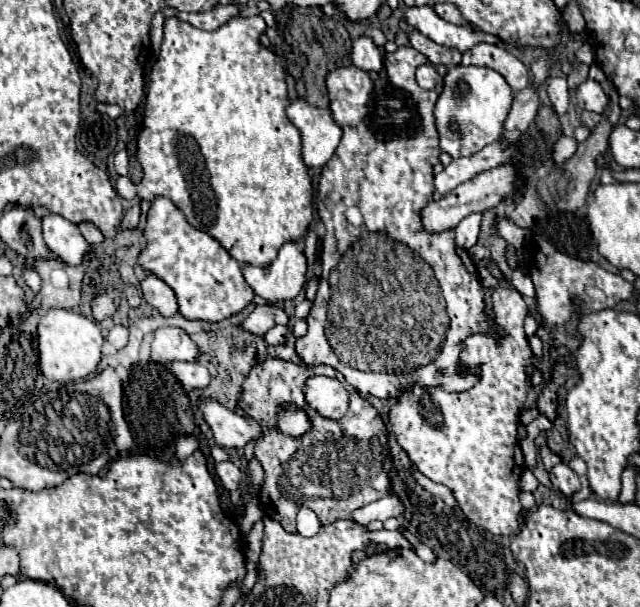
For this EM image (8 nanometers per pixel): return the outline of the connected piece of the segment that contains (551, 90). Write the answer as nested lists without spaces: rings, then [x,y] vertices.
[[[551,77],[548,80],[547,94],[558,115],[567,112],[569,106],[569,92],[567,89],[567,81],[562,77]]]

